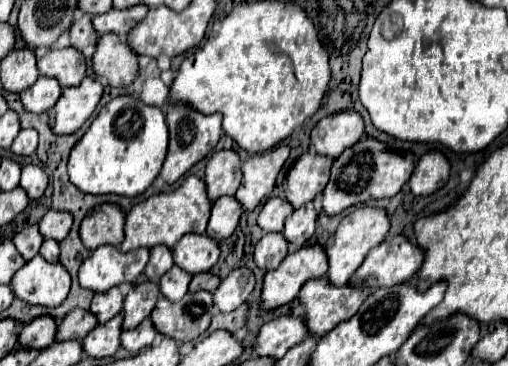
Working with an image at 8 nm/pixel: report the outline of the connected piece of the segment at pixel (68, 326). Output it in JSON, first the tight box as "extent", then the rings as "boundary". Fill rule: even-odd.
{"extent":[56,311,98,341],"boundary":[[[70,311],[70,315],[66,315],[60,325],[58,325],[58,333],[56,333],[56,341],[68,341],[68,339],[82,339],[88,335],[88,331],[92,331],[98,325],[98,319],[94,319],[94,313],[90,311]]]}

